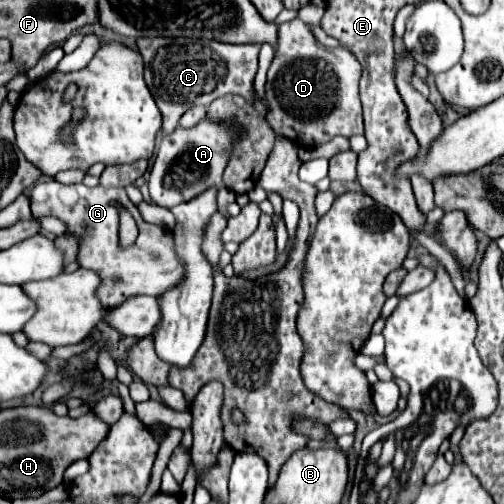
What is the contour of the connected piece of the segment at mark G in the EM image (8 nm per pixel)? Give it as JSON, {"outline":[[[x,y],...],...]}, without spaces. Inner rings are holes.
{"outline":[[[49,179],[35,183],[29,195],[29,203],[35,215],[55,215],[67,223],[67,233],[81,237],[79,263],[85,269],[93,269],[103,279],[103,287],[99,287],[99,299],[105,309],[113,309],[137,295],[161,297],[163,293],[183,283],[187,269],[185,261],[175,251],[173,233],[165,227],[143,221],[137,207],[129,201],[125,189],[105,189],[103,185],[85,187],[83,183],[63,185],[55,179]],[[121,209],[127,209],[139,227],[139,237],[131,247],[119,245]]]}

